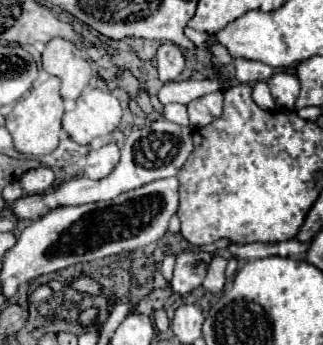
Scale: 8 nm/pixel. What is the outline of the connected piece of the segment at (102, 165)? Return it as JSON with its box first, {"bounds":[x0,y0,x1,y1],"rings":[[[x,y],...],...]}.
{"bounds":[84,143,120,179],"rings":[[[108,143],[108,145],[102,145],[98,149],[92,149],[86,155],[84,175],[88,179],[102,179],[102,177],[112,173],[118,159],[120,159],[120,149],[116,143]]]}

